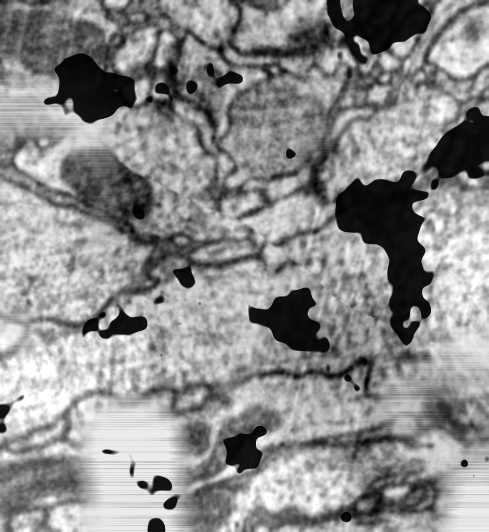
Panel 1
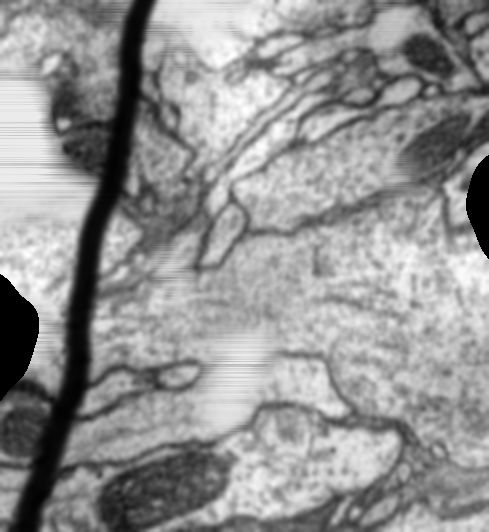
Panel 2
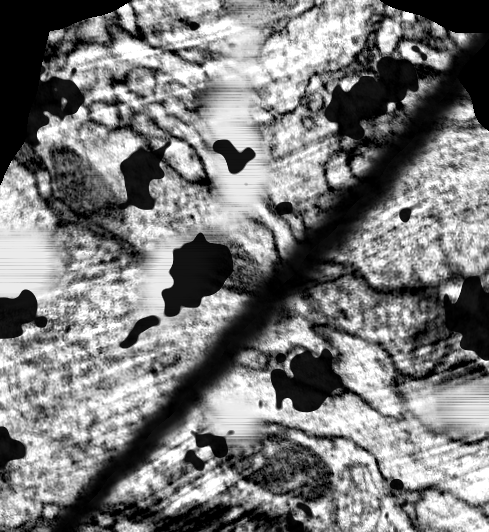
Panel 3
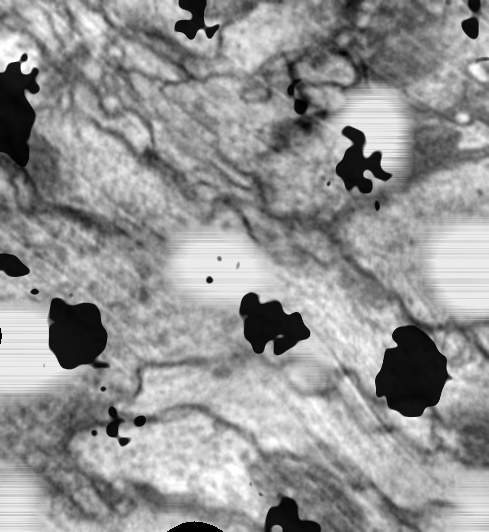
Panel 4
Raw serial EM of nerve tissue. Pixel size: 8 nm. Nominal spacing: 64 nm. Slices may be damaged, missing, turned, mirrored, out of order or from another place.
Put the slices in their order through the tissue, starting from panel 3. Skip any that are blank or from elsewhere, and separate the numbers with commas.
3, 2, 4, 1

